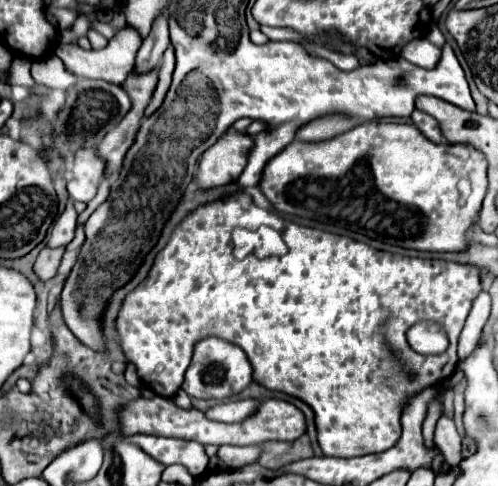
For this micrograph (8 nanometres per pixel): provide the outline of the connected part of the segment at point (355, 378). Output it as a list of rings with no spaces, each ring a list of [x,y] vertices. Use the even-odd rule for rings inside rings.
[[[245,190],[225,200],[202,205],[184,218],[156,262],[160,268],[156,270],[152,266],[148,280],[124,300],[118,316],[122,350],[128,362],[136,364],[140,380],[148,384],[154,394],[172,398],[182,386],[194,344],[204,336],[220,336],[238,344],[248,354],[256,384],[290,394],[314,410],[322,453],[338,458],[378,454],[398,442],[402,432],[400,416],[408,398],[422,392],[422,388],[438,386],[456,372],[458,336],[472,300],[482,290],[480,270],[476,266],[388,254],[350,236],[284,222],[268,210],[258,208]],[[236,226],[248,230],[274,226],[280,230],[290,252],[266,260],[256,260],[254,256],[236,260],[232,256],[232,230]],[[420,320],[434,320],[446,328],[450,348],[444,354],[424,356],[410,348],[406,330]],[[446,364],[450,364],[450,374],[444,374]]]

